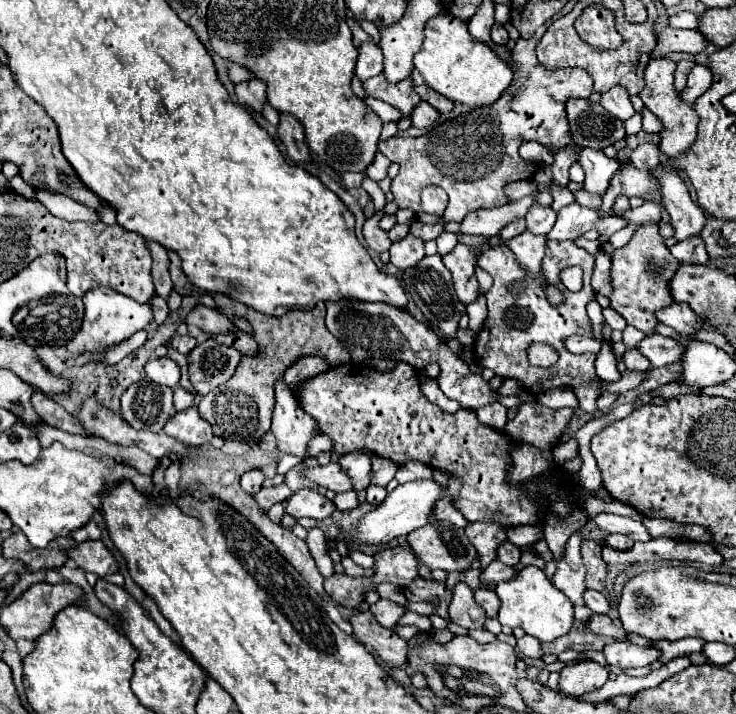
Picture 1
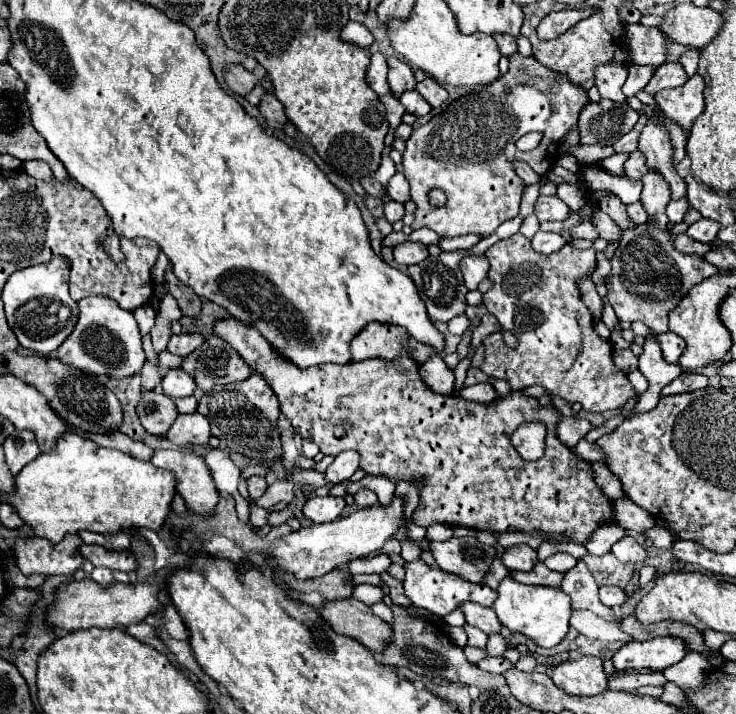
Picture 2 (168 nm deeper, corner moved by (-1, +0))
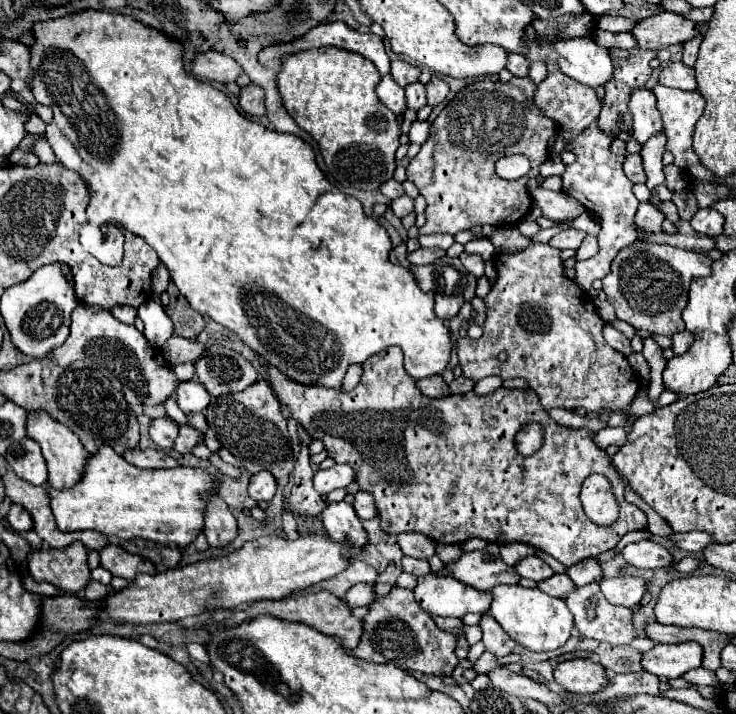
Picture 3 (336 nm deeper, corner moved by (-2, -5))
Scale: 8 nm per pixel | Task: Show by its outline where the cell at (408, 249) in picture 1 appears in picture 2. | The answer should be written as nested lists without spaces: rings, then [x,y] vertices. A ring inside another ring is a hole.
[[[403,242],[393,250],[397,264],[419,264],[427,258],[427,246],[421,242]]]

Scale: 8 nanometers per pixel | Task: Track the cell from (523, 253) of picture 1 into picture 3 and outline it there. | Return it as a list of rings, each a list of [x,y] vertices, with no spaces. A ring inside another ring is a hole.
[[[568,229],[568,231],[562,231],[562,233],[554,235],[548,243],[552,247],[558,247],[558,249],[574,249],[576,251],[584,237],[586,237],[586,233],[582,233],[578,229]]]

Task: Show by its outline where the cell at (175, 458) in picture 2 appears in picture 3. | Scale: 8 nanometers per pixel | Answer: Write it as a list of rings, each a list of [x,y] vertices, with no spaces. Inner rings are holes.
[[[214,495],[210,497],[210,505],[206,509],[206,519],[204,519],[204,535],[212,549],[226,547],[238,535],[236,519],[220,497]]]

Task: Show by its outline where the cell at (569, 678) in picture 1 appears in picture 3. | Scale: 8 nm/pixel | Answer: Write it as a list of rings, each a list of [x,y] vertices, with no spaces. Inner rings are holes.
[[[570,659],[562,661],[554,669],[554,679],[568,693],[596,693],[606,687],[606,671],[600,663],[590,659]]]

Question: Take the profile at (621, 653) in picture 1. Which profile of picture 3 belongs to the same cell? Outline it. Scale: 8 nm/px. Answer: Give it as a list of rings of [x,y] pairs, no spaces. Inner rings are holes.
[[[678,643],[678,645],[654,645],[642,657],[642,667],[658,677],[676,679],[686,671],[702,665],[704,649],[698,643]]]

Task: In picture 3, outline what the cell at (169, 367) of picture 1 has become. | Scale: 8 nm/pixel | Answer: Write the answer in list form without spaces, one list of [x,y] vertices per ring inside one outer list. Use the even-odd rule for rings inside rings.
[[[184,381],[176,389],[176,401],[178,407],[188,413],[202,413],[210,405],[210,393],[198,381]]]

